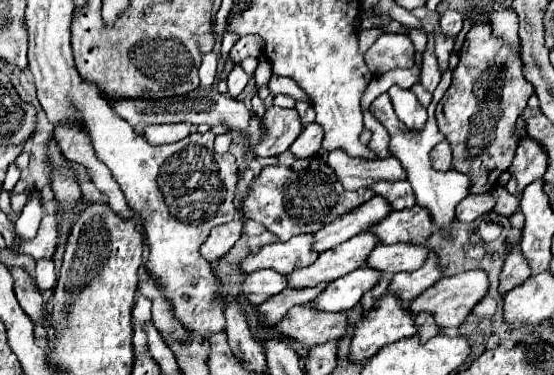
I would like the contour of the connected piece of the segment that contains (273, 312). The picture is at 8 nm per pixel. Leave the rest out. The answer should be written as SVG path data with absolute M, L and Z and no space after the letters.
M321 282L317 286L311 286L311 288L285 288L281 290L279 294L275 294L273 298L269 298L267 302L263 302L259 306L259 312L261 312L261 322L267 324L267 326L273 326L275 322L279 322L293 306L297 304L307 304L307 302L313 302L325 288L327 288L329 282Z

